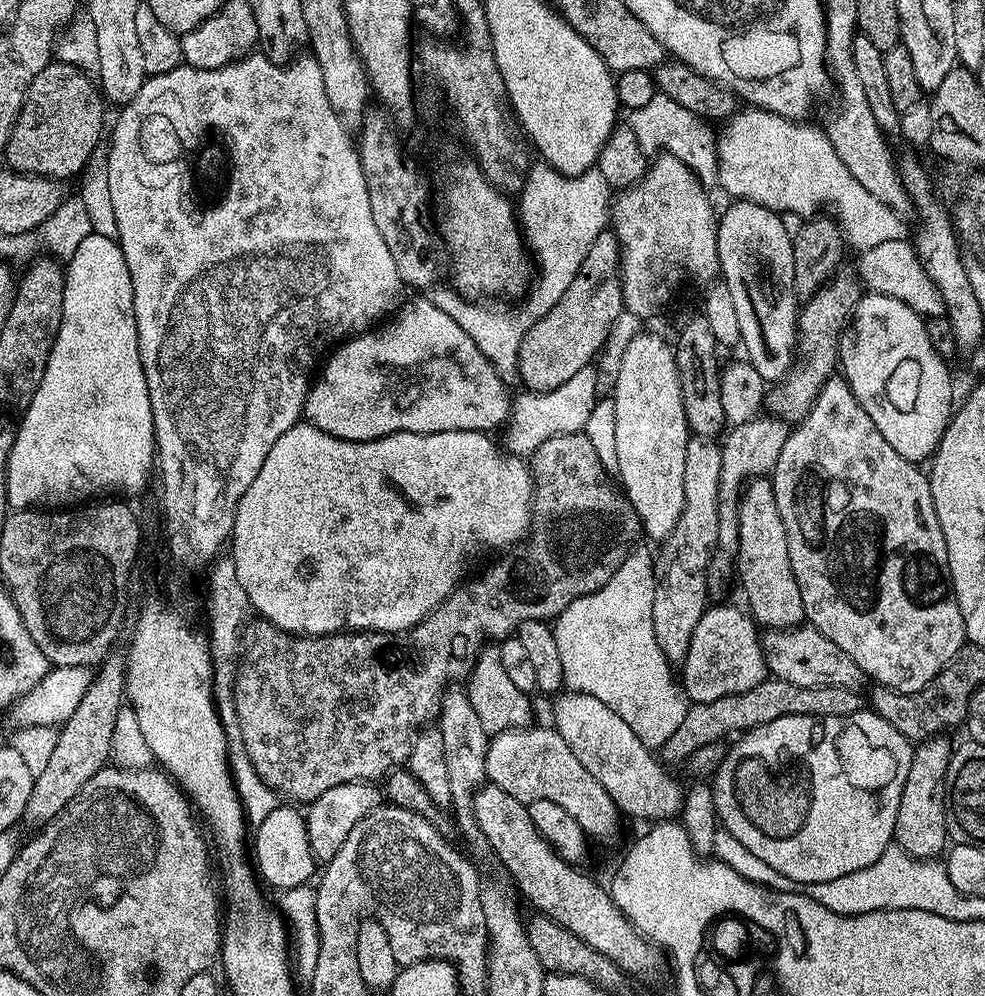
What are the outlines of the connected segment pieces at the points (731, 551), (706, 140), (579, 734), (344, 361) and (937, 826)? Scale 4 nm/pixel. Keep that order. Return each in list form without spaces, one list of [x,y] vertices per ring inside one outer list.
[[[761,414],[753,418],[750,422],[742,422],[741,424],[733,424],[727,429],[726,435],[722,440],[720,453],[722,454],[722,474],[720,475],[720,505],[718,506],[718,514],[720,521],[718,522],[718,538],[716,539],[716,547],[708,562],[708,590],[709,593],[716,594],[720,592],[728,584],[728,579],[733,579],[734,565],[738,560],[740,550],[740,523],[738,516],[740,514],[740,493],[745,483],[753,478],[764,478],[772,471],[772,467],[778,462],[778,458],[782,454],[782,446],[786,446],[786,438],[790,431],[788,421],[780,419],[779,416],[771,414]]]
[[[658,94],[650,98],[642,110],[631,113],[630,123],[634,130],[634,138],[638,138],[638,146],[646,154],[667,154],[676,156],[687,168],[691,168],[701,181],[709,182],[717,179],[717,137],[707,123],[701,120],[686,106],[678,106],[674,98]]]
[[[571,690],[561,691],[555,700],[551,723],[556,732],[566,740],[578,761],[602,784],[625,817],[668,822],[683,813],[685,789],[680,789],[679,782],[668,774],[669,769],[657,759],[653,749],[647,748],[606,702]]]
[[[405,299],[400,307],[395,309],[391,319],[381,323],[379,328],[380,333],[376,333],[376,330],[369,330],[360,333],[359,336],[353,336],[343,341],[323,361],[322,371],[315,377],[314,383],[309,387],[308,401],[304,403],[303,415],[306,417],[307,423],[314,424],[323,432],[329,432],[331,436],[340,436],[344,440],[377,440],[383,436],[389,436],[391,432],[466,430],[467,432],[488,434],[493,431],[491,428],[498,427],[497,429],[499,429],[507,421],[510,411],[510,395],[508,396],[507,390],[504,389],[507,388],[505,381],[501,380],[500,375],[494,370],[494,366],[482,354],[482,350],[478,350],[478,346],[474,346],[474,342],[470,342],[470,334],[466,334],[466,330],[462,330],[462,326],[458,326],[458,322],[454,322],[454,318],[450,318],[450,314],[442,314],[442,310],[438,310],[438,306],[434,306],[431,299]]]
[[[947,735],[931,736],[928,740],[919,741],[915,745],[912,761],[910,762],[910,774],[906,774],[906,786],[902,786],[902,798],[898,806],[898,818],[896,819],[895,843],[906,854],[910,854],[916,860],[931,860],[939,857],[945,851],[949,843],[948,835],[948,791],[943,788],[944,779],[950,766],[950,758],[954,751],[953,741],[948,741]]]

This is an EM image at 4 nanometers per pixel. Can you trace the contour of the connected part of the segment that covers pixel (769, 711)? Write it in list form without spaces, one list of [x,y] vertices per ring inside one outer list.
[[[767,678],[754,689],[738,694],[727,694],[712,702],[696,702],[688,704],[688,712],[682,718],[678,730],[666,738],[666,742],[658,750],[658,756],[665,765],[683,765],[694,751],[707,743],[727,741],[731,732],[743,734],[760,724],[774,722],[774,718],[787,716],[825,716],[826,718],[842,718],[865,707],[866,700],[860,697],[859,691],[846,686],[794,686],[794,682]]]

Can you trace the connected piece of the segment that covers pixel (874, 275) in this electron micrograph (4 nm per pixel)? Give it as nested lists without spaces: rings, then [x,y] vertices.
[[[907,239],[883,242],[873,249],[861,251],[858,258],[860,282],[868,292],[886,294],[890,298],[896,298],[898,302],[906,302],[910,310],[925,318],[940,318],[945,315],[942,293],[938,286],[934,286],[930,274],[926,274],[915,247]]]

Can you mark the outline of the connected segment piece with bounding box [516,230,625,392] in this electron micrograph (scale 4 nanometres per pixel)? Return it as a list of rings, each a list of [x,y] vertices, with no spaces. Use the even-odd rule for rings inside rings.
[[[605,230],[594,238],[586,258],[582,258],[582,266],[578,266],[578,274],[574,274],[574,282],[566,286],[566,294],[562,294],[547,317],[536,320],[522,338],[516,367],[519,383],[524,383],[523,387],[530,392],[549,392],[562,386],[562,382],[570,382],[578,370],[589,367],[599,357],[614,322],[623,311],[620,243],[615,232]]]

